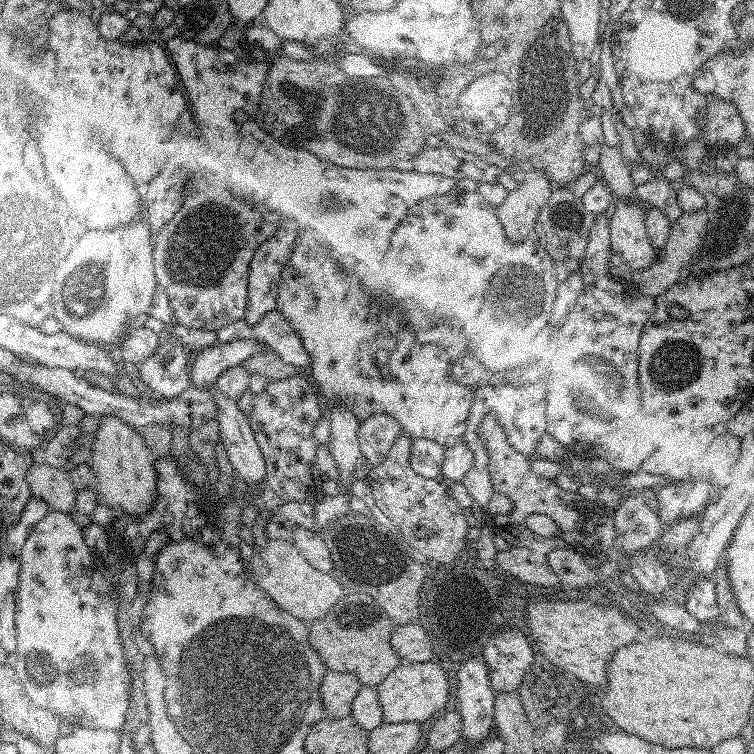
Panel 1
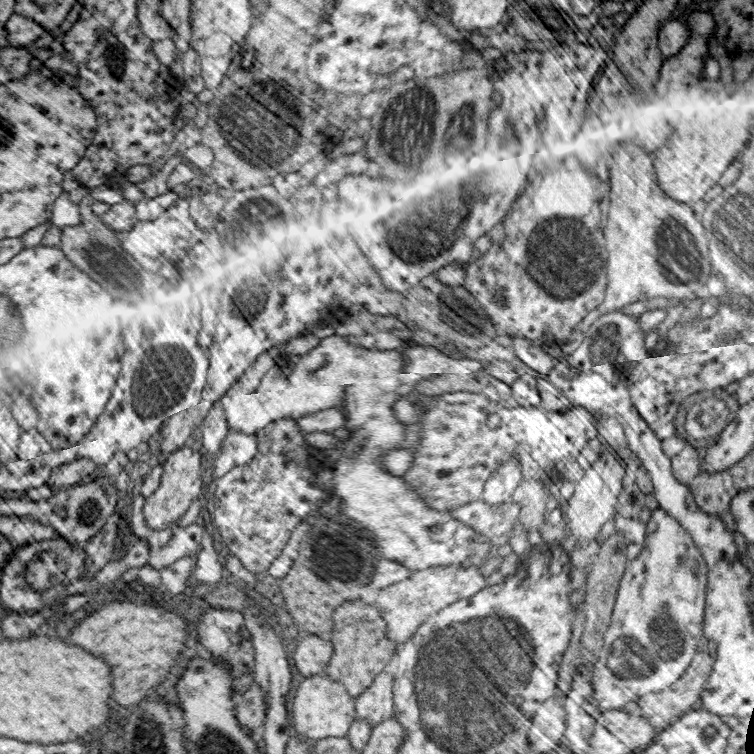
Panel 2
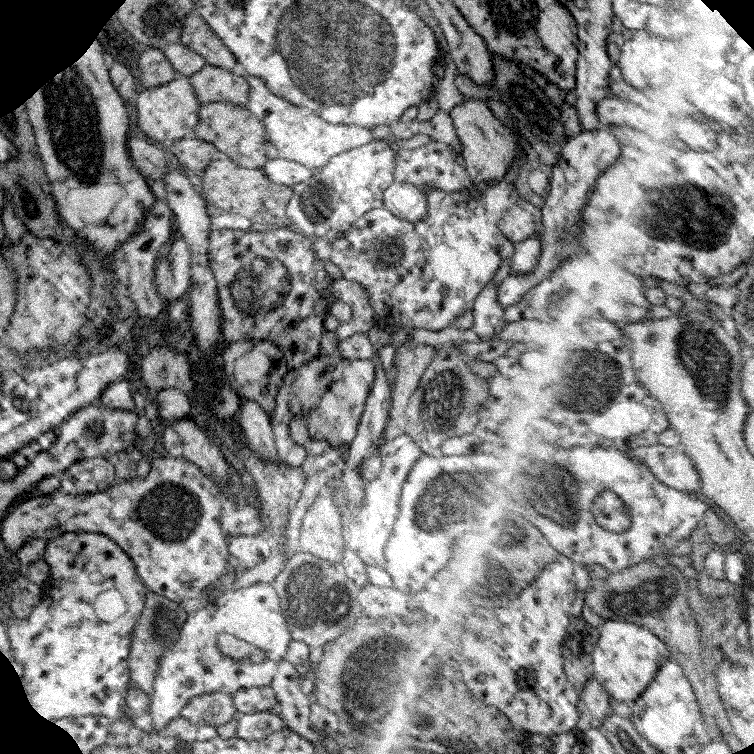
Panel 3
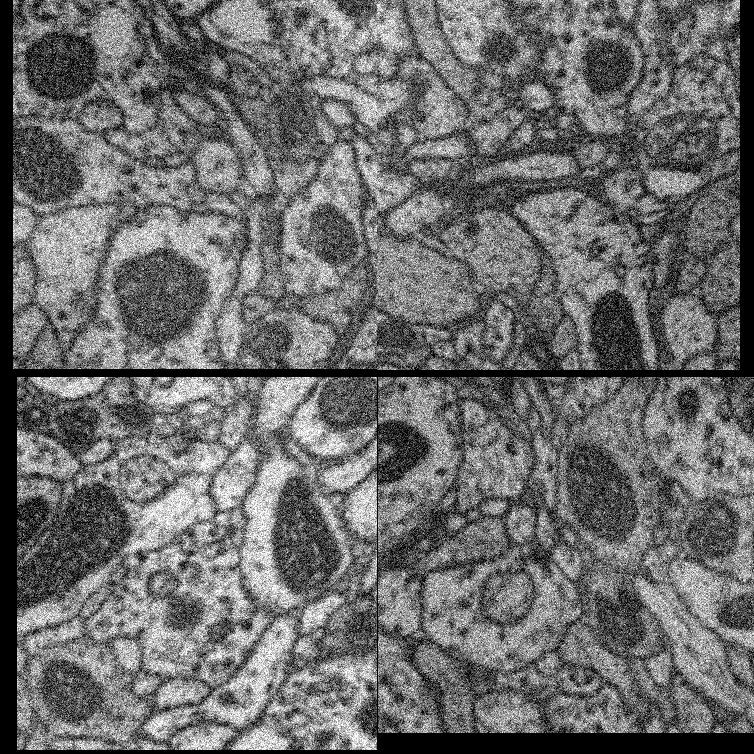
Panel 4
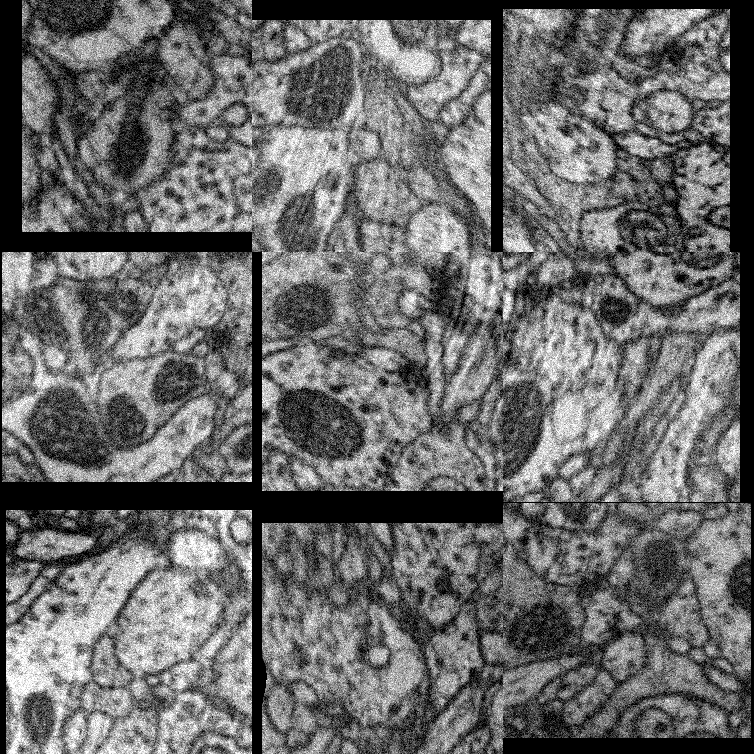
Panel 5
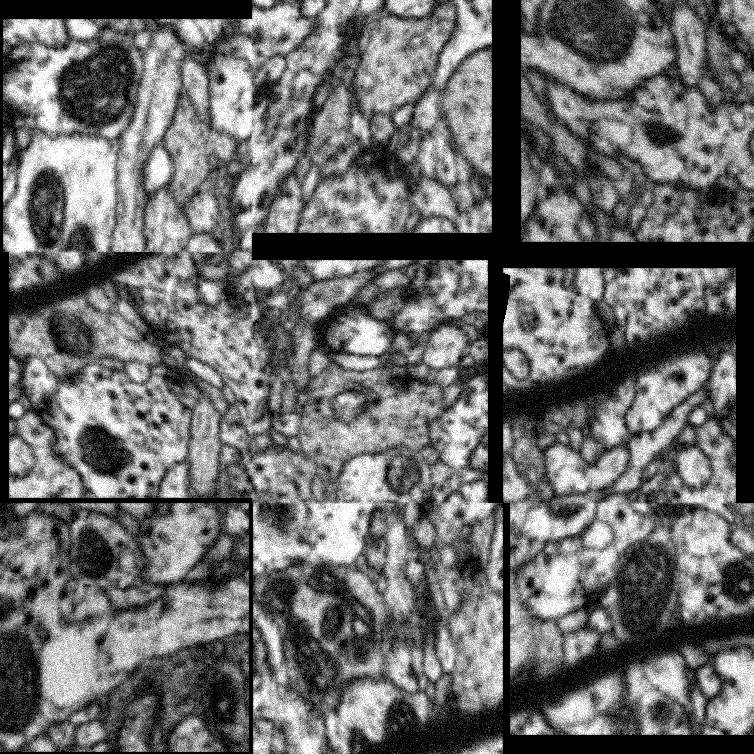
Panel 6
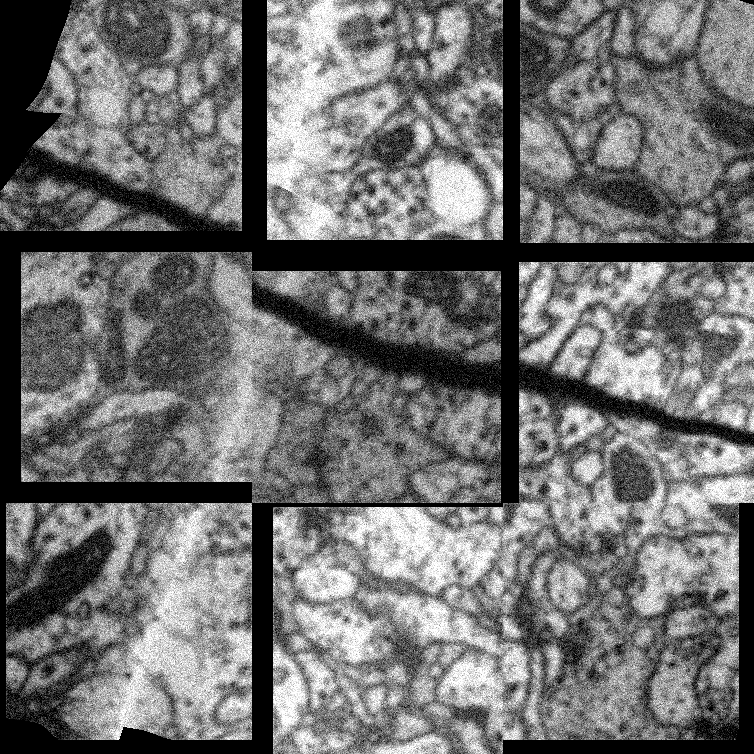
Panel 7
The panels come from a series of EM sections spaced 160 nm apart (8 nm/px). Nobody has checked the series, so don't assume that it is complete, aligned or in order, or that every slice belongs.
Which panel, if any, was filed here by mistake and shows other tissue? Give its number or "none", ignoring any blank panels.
none

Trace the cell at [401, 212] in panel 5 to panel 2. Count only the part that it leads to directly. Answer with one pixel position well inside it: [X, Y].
[359, 647]

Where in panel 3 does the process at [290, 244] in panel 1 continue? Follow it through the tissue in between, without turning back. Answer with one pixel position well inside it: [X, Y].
[487, 313]

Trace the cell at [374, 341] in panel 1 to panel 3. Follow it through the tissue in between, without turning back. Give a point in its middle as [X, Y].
[334, 399]

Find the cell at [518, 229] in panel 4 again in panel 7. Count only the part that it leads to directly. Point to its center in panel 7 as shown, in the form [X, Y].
[691, 133]

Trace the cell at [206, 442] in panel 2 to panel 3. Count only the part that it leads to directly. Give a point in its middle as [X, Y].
[257, 427]

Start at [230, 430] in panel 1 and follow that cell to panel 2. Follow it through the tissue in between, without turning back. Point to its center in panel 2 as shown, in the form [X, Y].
[498, 490]

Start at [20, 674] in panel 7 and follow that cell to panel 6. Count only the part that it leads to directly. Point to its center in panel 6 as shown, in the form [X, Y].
[604, 32]

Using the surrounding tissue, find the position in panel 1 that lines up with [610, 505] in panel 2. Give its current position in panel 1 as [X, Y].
[120, 511]

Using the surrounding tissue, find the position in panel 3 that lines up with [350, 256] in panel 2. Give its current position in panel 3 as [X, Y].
[390, 517]

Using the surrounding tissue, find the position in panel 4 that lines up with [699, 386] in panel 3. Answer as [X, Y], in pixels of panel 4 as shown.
[289, 555]

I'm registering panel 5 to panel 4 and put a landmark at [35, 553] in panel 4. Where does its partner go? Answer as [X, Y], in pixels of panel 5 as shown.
[107, 435]

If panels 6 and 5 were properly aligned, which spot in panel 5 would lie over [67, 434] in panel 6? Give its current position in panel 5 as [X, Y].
[276, 410]

